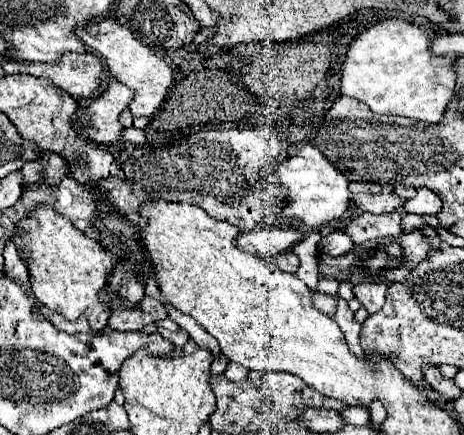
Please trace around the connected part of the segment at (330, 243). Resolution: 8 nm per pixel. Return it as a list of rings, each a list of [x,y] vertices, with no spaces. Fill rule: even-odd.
[[[332,231],[330,235],[324,235],[318,243],[318,249],[320,253],[326,253],[326,255],[332,255],[332,257],[338,257],[346,251],[352,249],[352,239],[344,233],[344,231]]]

